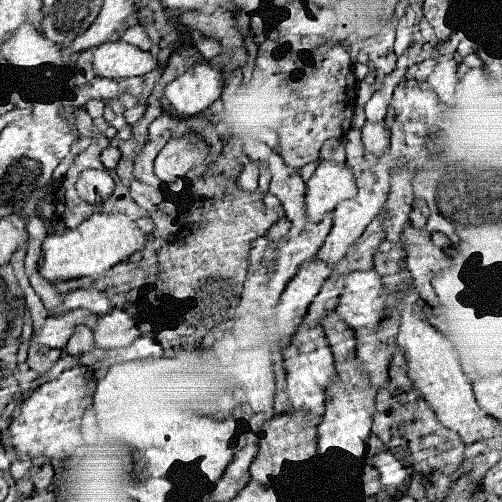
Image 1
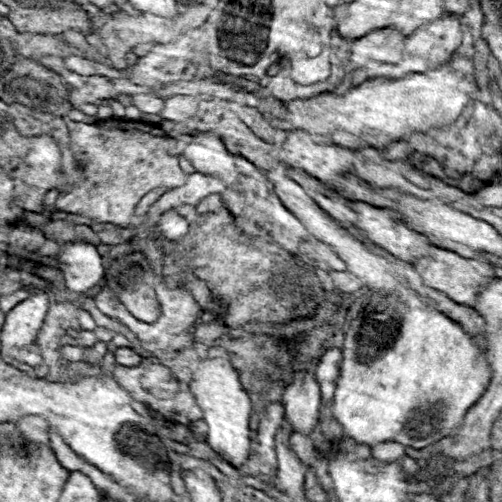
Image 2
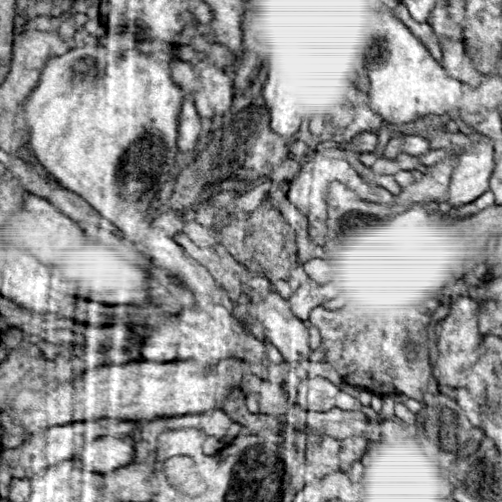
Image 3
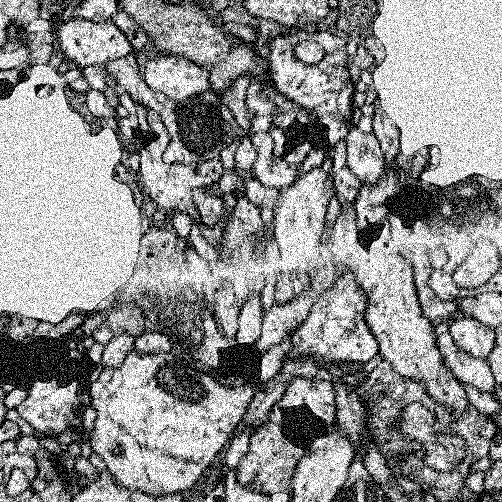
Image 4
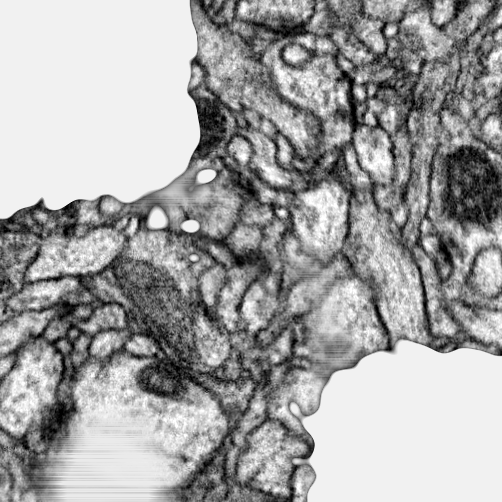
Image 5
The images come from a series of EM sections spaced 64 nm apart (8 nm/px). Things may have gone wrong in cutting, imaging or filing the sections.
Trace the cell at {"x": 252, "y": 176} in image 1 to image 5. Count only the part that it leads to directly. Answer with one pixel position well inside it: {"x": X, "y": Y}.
{"x": 241, "y": 150}

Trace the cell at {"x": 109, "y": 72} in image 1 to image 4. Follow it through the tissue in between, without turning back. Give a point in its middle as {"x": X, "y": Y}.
{"x": 82, "y": 42}

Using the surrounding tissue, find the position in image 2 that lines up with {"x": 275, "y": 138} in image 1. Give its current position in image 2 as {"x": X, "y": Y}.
{"x": 148, "y": 197}

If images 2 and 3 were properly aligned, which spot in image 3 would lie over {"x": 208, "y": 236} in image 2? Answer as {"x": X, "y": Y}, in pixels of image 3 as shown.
{"x": 285, "y": 260}

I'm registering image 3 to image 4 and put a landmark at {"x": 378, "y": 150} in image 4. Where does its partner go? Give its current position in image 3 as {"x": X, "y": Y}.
{"x": 316, "y": 410}

